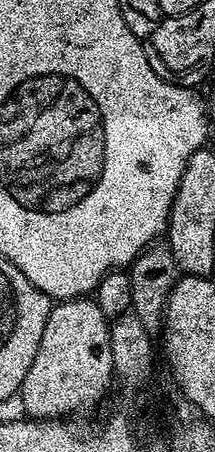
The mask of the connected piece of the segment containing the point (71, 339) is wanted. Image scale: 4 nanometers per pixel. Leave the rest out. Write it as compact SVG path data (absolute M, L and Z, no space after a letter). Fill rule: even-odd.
M89 297L66 299L50 306L39 350L19 392L26 416L36 420L77 417L104 397L109 382L115 379L109 325L103 309Z

